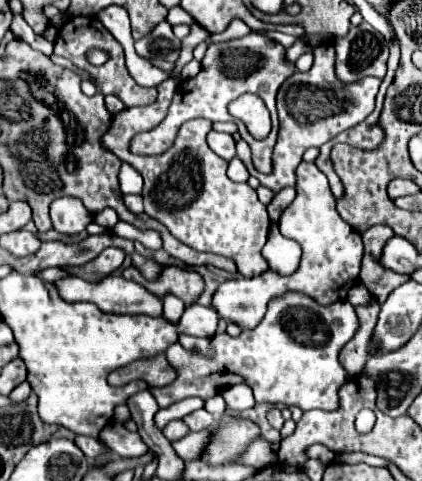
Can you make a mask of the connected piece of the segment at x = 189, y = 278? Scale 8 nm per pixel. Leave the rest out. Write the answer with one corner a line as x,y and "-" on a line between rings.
133,266
123,270
123,278
139,282
145,290
155,294
159,300
163,300
165,294
173,294
173,296
181,298
185,302
185,306
195,304
199,300
199,296
203,294
203,288
205,288
203,276
199,272
195,272
195,270
189,272
189,270
177,268
177,266
167,266
155,282
145,280
139,274
139,270
135,270

